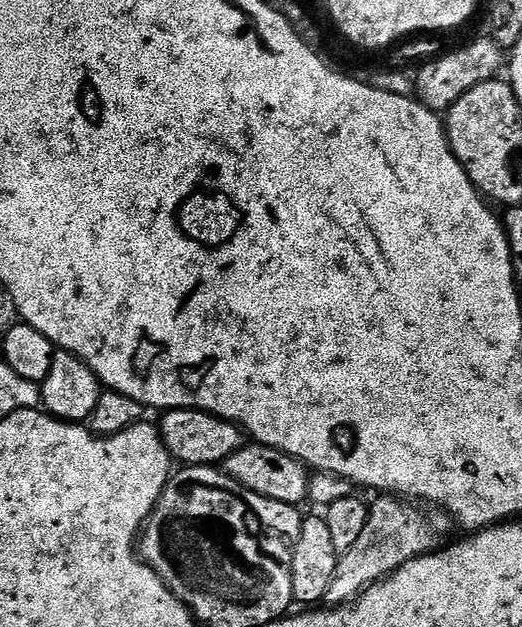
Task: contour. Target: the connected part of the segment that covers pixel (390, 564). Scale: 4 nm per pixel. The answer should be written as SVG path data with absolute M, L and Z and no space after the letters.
M378 497L375 503L369 504L370 520L364 525L360 538L348 549L348 553L340 556L336 565L336 577L332 577L332 585L328 588L325 602L330 605L345 605L353 603L362 592L373 587L375 583L382 582L389 575L393 575L408 561L419 559L422 555L428 555L439 546L438 531L430 524L430 519L417 506L403 501L398 497Z

